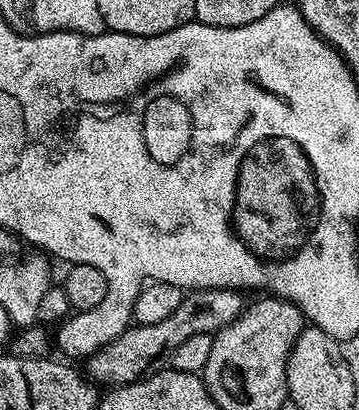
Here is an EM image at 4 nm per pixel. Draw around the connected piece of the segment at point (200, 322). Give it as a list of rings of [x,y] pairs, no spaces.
[[[208,287],[194,289],[183,294],[180,305],[172,317],[159,321],[156,325],[130,325],[127,326],[116,341],[104,345],[96,353],[87,355],[84,360],[85,374],[95,384],[113,389],[121,387],[124,383],[134,383],[137,379],[145,379],[159,366],[158,363],[167,358],[176,345],[188,341],[188,337],[197,335],[214,335],[223,331],[228,324],[236,321],[244,310],[243,296],[236,291],[226,291],[222,287]]]

